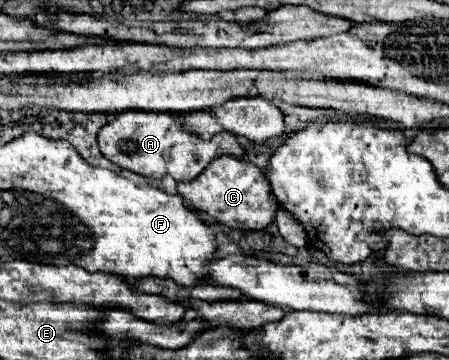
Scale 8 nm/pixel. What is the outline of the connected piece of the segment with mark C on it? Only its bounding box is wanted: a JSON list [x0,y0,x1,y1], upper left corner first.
[178,157,278,229]

